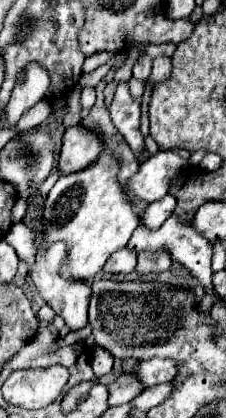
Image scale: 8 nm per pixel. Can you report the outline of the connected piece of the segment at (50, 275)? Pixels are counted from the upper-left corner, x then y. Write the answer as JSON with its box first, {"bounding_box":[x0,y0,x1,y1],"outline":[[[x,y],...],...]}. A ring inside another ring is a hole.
{"bounding_box":[24,206,90,330],"outline":[[[28,206],[30,212],[34,212],[34,220],[30,218],[24,218],[24,224],[32,226],[36,230],[36,248],[38,248],[38,256],[36,256],[36,264],[30,268],[30,278],[32,282],[36,284],[40,296],[44,298],[44,302],[58,314],[64,318],[66,326],[70,330],[82,330],[86,324],[88,324],[88,300],[90,300],[90,282],[70,282],[70,280],[64,280],[60,276],[60,264],[64,262],[64,256],[66,256],[66,248],[64,248],[64,242],[56,242],[56,244],[50,244],[48,248],[40,248],[40,212],[42,212],[42,206],[40,208],[34,208],[34,206]]]}

